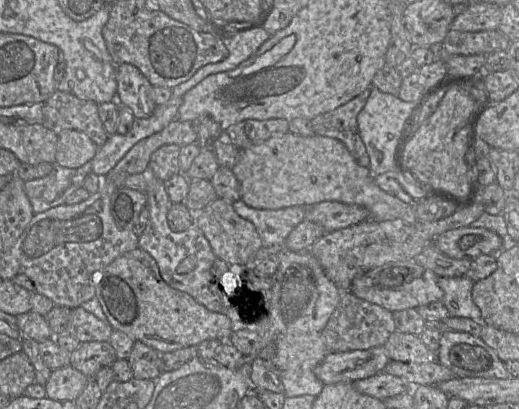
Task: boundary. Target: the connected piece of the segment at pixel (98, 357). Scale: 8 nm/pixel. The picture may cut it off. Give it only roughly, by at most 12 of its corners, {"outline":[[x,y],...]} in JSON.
{"outline":[[108,341],[83,342],[70,365],[90,377],[117,360]]}

